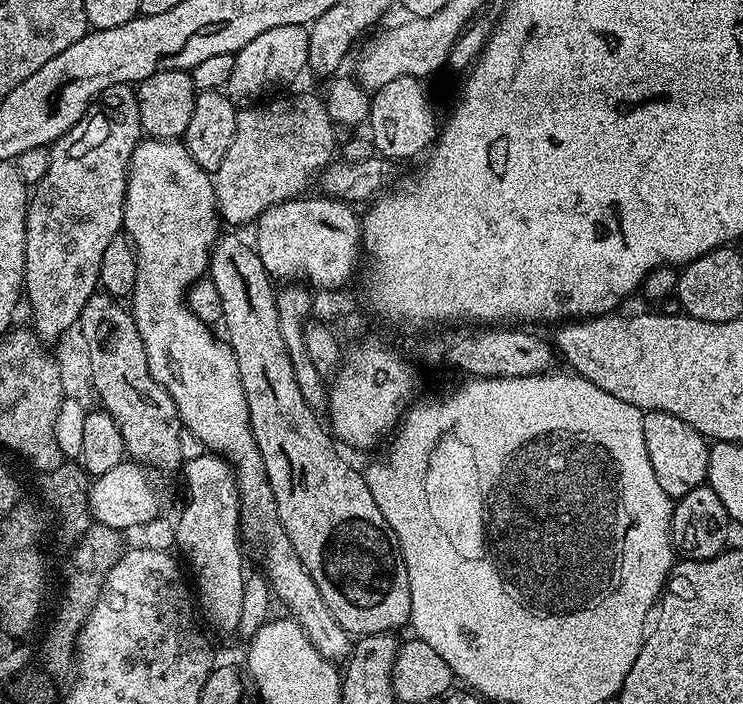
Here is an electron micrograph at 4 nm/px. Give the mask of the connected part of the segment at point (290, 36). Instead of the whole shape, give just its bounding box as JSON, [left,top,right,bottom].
[226,26,308,109]

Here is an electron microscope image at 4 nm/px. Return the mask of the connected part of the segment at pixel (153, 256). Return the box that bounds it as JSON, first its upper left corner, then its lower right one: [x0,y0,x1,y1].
[122,138,353,662]

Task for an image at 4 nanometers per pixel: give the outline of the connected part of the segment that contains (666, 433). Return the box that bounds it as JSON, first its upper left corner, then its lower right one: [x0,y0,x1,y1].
[642,412,709,501]

